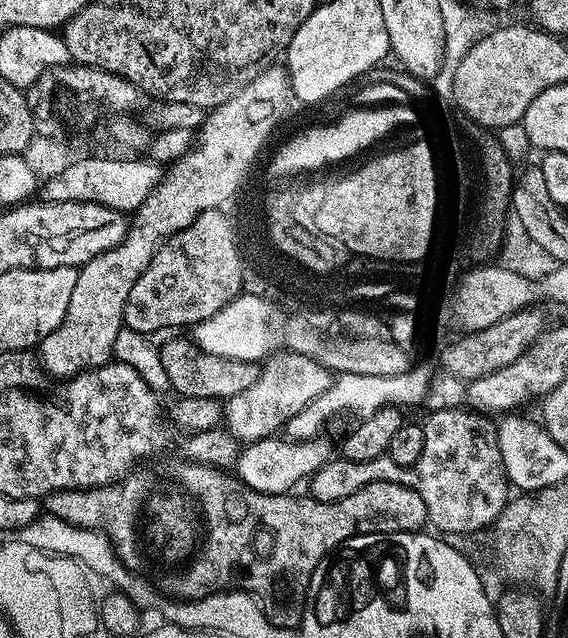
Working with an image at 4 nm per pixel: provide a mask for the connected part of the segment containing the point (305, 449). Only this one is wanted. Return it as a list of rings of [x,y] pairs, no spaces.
[[[270,437],[248,444],[241,455],[241,471],[239,478],[258,493],[268,495],[283,495],[294,490],[297,482],[308,480],[319,468],[333,457],[329,442],[322,437],[305,437],[298,441],[296,438],[281,439]]]

